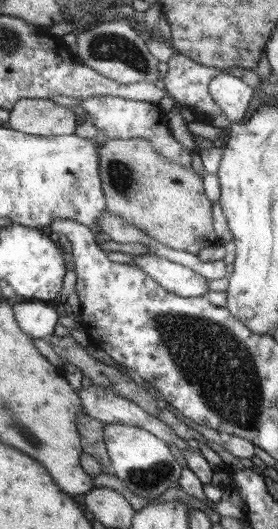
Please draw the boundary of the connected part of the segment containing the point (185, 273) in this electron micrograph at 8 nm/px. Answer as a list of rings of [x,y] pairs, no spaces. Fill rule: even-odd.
[[[156,252],[133,256],[134,265],[146,271],[156,282],[164,286],[164,289],[182,298],[204,297],[208,294],[208,282],[206,278],[192,269],[172,262],[171,259],[162,258]]]

